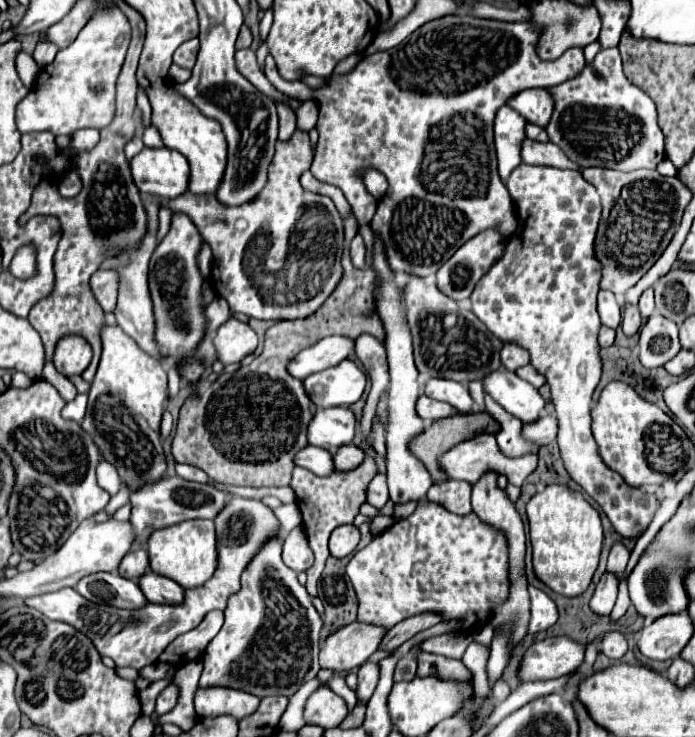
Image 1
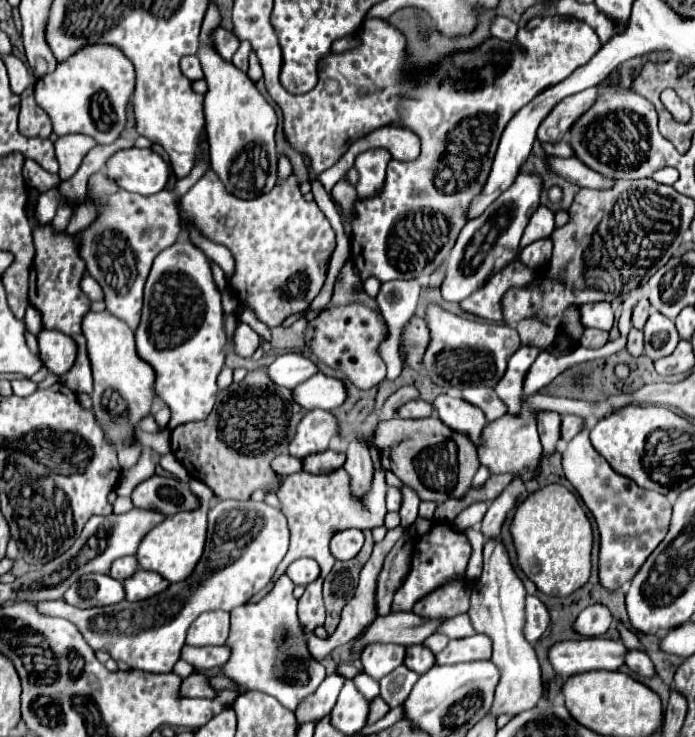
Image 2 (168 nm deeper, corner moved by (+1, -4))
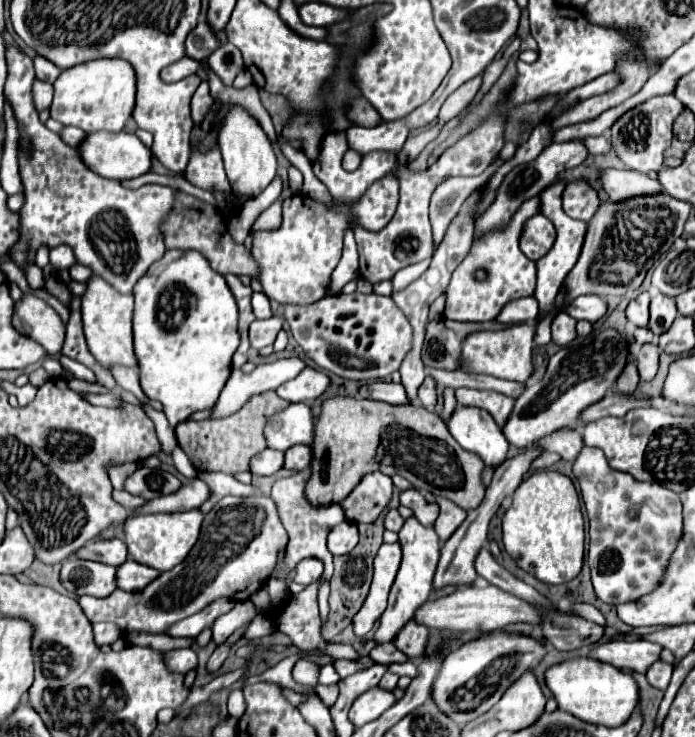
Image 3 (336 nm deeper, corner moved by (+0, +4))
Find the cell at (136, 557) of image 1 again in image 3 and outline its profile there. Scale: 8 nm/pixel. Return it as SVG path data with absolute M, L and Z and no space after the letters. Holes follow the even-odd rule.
M120 538L94 540L82 546L80 550L76 550L76 556L82 560L94 560L94 562L110 564L110 566L120 566L122 562L126 562L128 550Z

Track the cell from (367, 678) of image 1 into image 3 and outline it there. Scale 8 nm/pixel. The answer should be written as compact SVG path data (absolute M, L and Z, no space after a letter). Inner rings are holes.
M408 518L406 524L400 530L400 546L402 546L402 564L398 570L398 576L394 580L392 592L390 592L390 600L388 600L388 608L380 618L380 626L376 630L374 642L376 644L384 644L384 642L392 642L398 634L398 630L412 618L414 610L418 610L418 606L422 606L422 602L426 602L426 598L430 598L432 594L432 578L434 578L434 570L440 558L440 538L432 528L422 526L416 518Z

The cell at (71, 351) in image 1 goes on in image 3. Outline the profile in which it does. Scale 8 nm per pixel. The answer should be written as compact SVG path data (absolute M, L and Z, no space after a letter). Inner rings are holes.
M24 294L14 304L14 328L22 330L28 338L34 338L46 348L48 354L62 350L66 326L52 306L34 294Z

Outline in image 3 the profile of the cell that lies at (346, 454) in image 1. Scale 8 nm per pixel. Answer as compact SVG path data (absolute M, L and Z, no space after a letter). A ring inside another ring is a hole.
M298 444L284 452L284 468L288 470L306 470L310 466L310 446Z

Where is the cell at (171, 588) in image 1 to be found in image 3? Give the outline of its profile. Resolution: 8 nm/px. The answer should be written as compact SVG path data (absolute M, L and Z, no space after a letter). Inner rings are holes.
M126 560L122 566L118 566L116 582L118 582L118 588L126 592L134 592L134 590L144 590L158 574L160 572L154 568L148 568L134 560Z

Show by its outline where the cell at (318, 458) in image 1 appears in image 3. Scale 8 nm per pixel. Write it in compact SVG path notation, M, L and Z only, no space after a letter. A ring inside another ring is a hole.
M266 448L254 454L254 458L250 460L250 472L256 476L272 476L278 470L282 470L282 462L284 462L284 452Z

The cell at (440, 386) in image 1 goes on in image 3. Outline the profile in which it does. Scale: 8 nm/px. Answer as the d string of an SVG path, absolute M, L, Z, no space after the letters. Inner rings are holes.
M458 408L448 422L448 430L464 450L480 456L486 468L496 470L508 456L510 444L486 410Z

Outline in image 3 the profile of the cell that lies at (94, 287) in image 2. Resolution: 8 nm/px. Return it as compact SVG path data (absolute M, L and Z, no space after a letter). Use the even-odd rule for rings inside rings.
M78 262L74 266L70 266L68 272L70 272L72 280L78 280L78 282L86 282L92 276L92 270L86 268L86 266L82 266L82 264L78 264Z

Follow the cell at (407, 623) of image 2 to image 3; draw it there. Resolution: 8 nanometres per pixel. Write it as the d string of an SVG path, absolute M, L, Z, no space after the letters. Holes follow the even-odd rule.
M468 586L446 598L434 598L422 604L416 610L416 622L428 628L444 628L444 630L500 630L502 626L510 626L514 622L530 622L536 630L542 624L544 614L530 606L530 602L522 602L522 598L514 598L514 594L498 590L496 586Z

